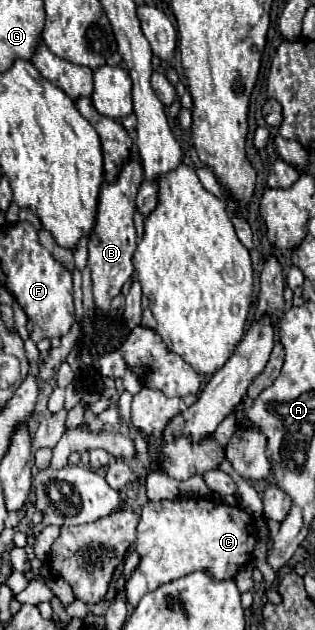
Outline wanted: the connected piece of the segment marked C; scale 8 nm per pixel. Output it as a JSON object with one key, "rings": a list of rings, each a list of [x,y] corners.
{"rings":[[[205,497],[147,501],[141,511],[135,541],[135,551],[141,561],[125,585],[127,601],[135,607],[145,593],[193,571],[207,571],[215,581],[233,579],[237,571],[253,559],[255,543],[257,531],[253,519],[237,505],[231,507]]]}

